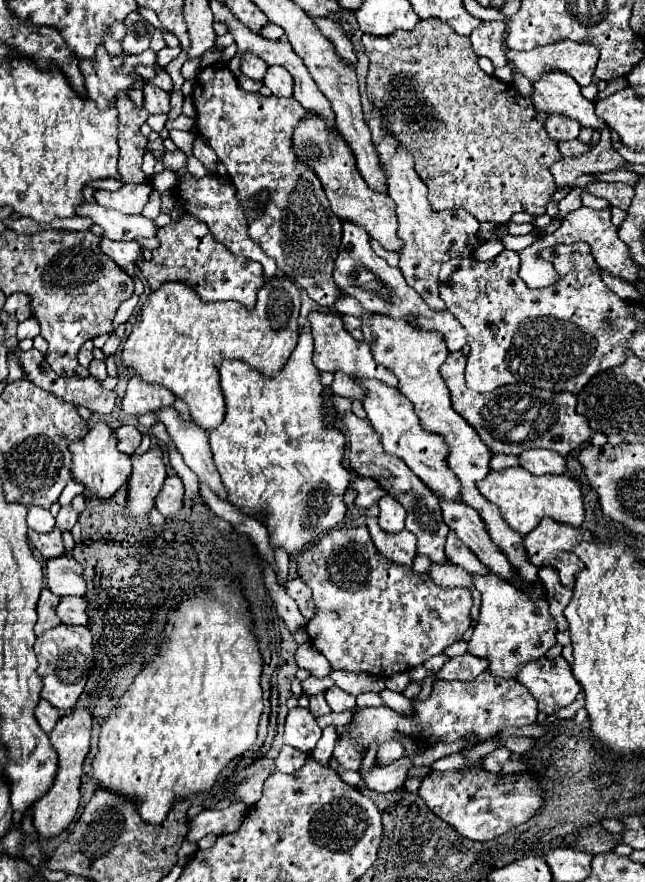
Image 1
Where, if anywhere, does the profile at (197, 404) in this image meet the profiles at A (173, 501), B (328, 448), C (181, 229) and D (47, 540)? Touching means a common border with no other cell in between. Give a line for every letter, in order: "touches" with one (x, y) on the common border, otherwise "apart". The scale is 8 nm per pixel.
A: apart
B: touches (253, 368)
C: touches (215, 301)
D: apart

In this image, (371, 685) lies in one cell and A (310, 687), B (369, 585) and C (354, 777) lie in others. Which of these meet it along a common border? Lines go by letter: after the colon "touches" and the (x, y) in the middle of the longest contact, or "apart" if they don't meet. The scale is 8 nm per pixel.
A: touches (332, 679)
B: touches (359, 672)
C: apart

